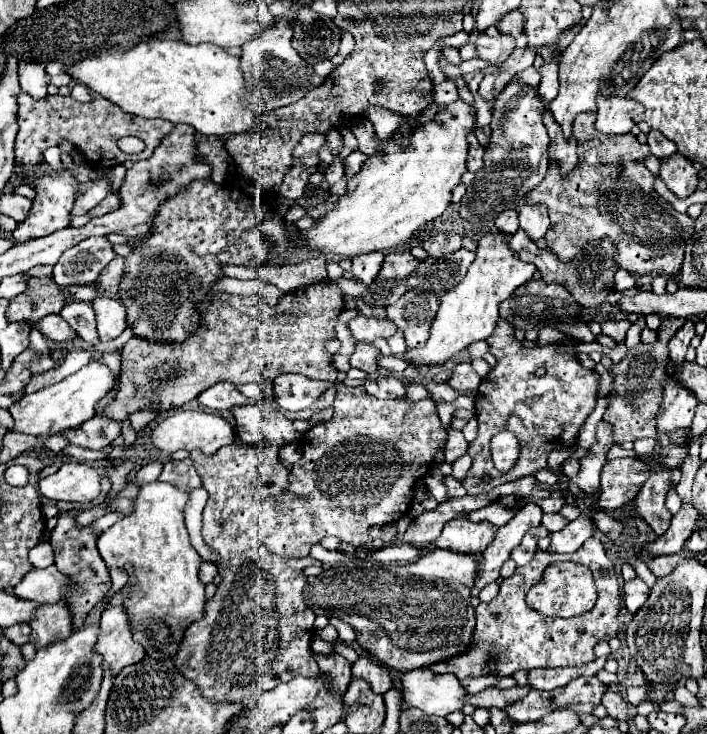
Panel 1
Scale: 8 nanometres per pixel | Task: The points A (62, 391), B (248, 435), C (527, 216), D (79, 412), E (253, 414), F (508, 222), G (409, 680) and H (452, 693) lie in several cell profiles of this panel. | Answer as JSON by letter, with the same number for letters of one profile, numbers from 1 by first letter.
{"A":1,"B":2,"C":3,"D":1,"E":2,"F":4,"G":5,"H":5}

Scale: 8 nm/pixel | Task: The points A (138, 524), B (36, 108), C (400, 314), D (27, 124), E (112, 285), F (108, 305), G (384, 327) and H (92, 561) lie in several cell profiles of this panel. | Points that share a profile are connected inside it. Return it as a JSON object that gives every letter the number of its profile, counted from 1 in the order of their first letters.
{"A":1,"B":2,"C":3,"D":2,"E":4,"F":5,"G":6,"H":7}

